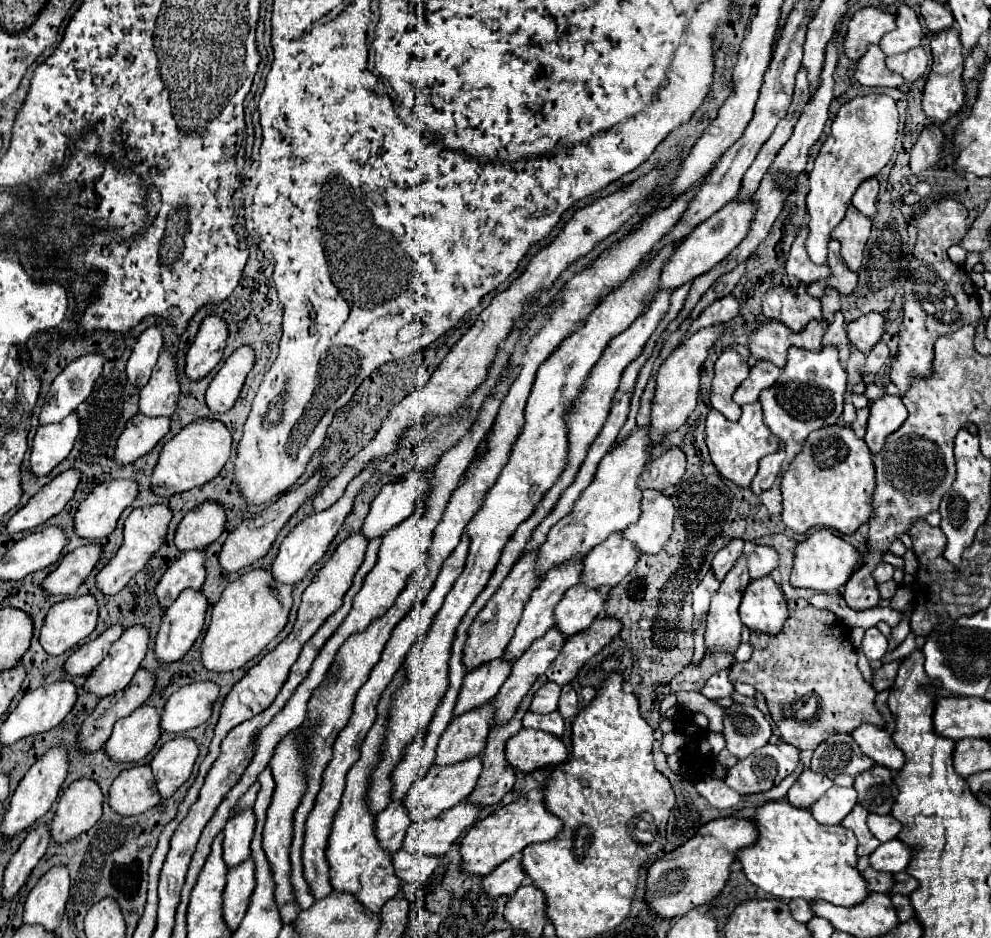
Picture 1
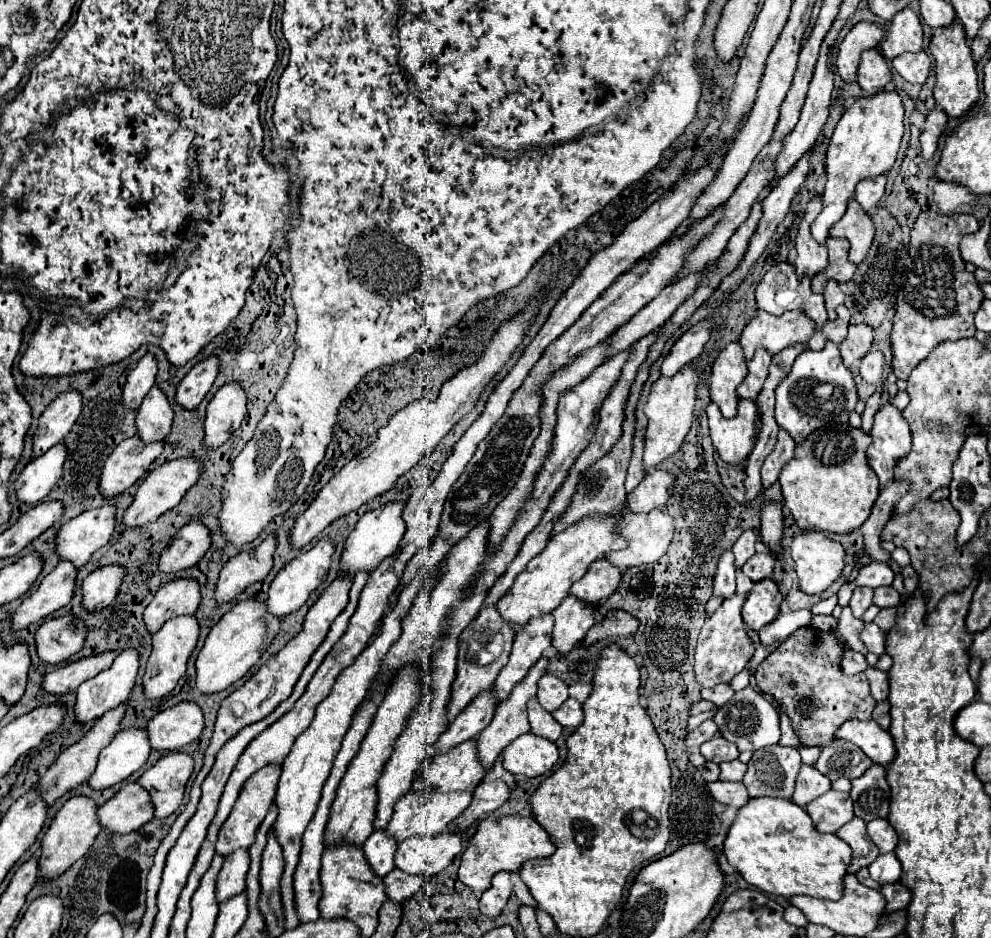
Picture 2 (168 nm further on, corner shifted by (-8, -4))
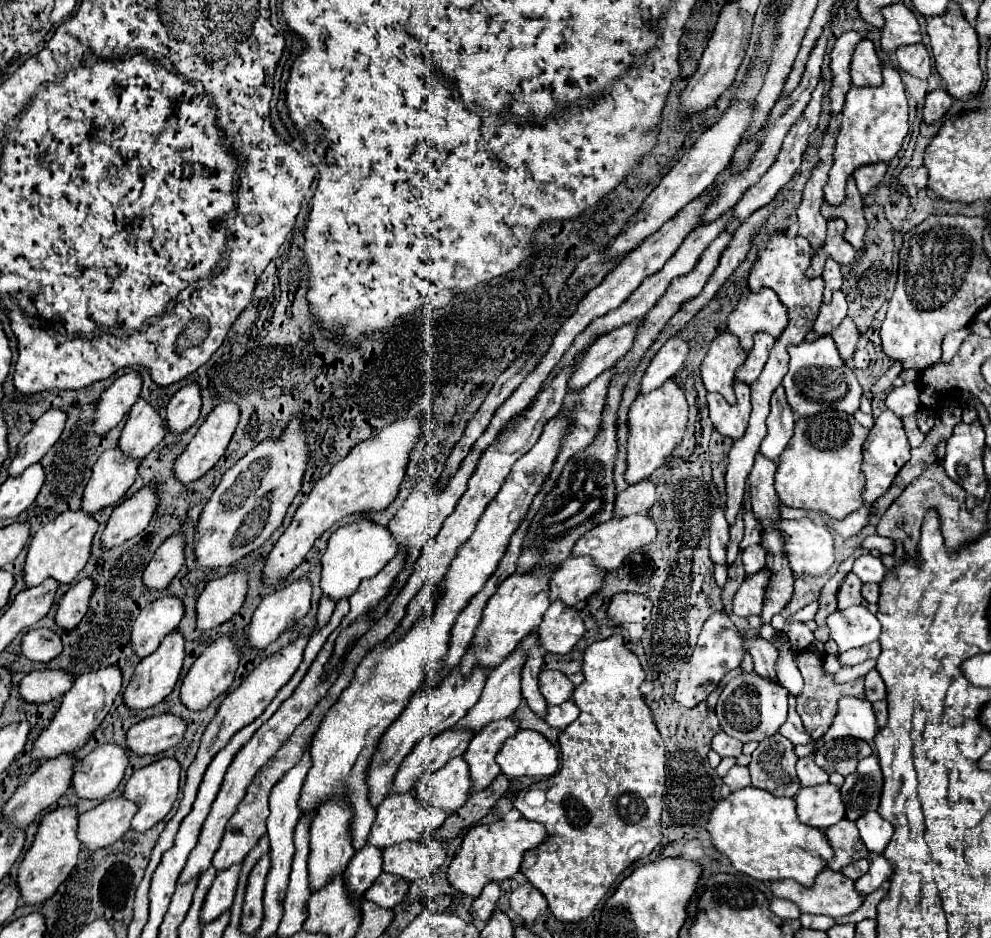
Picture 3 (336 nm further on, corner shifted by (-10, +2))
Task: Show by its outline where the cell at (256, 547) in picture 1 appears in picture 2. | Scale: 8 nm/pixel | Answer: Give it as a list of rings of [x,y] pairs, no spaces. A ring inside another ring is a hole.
[[[271,533],[265,541],[261,541],[259,547],[251,551],[241,551],[235,557],[231,557],[221,569],[215,599],[219,603],[231,601],[251,583],[263,581],[273,567],[275,549],[277,549],[277,537]]]

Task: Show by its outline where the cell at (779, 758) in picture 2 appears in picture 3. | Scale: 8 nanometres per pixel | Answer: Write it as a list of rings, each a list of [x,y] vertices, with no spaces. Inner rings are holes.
[[[781,733],[767,737],[753,751],[753,761],[749,763],[753,785],[775,797],[795,797],[801,789],[795,763],[797,755],[793,743],[789,743]]]

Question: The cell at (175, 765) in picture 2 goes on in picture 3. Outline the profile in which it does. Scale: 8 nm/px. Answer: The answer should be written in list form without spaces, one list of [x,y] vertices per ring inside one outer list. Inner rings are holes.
[[[165,757],[165,759],[159,759],[139,771],[135,771],[123,789],[123,797],[133,801],[139,807],[139,811],[135,813],[135,817],[131,821],[131,829],[135,833],[145,833],[153,825],[157,825],[171,811],[173,801],[177,799],[177,791],[179,791],[179,763],[175,759]]]

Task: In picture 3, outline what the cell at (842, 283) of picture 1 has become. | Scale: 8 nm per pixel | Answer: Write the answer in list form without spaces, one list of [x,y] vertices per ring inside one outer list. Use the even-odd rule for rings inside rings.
[[[841,219],[827,221],[827,239],[819,251],[823,257],[833,257],[841,265],[851,263],[855,259],[855,249],[845,241],[843,231],[845,231],[845,221]]]

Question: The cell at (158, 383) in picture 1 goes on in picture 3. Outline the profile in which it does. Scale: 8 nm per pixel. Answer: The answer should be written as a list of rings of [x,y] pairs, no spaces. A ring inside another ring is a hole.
[[[139,399],[127,415],[117,447],[129,459],[143,459],[165,437],[165,425],[159,413],[143,399]]]

